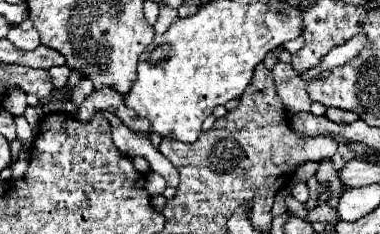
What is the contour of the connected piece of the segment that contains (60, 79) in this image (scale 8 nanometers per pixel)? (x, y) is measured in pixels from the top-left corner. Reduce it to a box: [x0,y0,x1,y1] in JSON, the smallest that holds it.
[48,65,70,89]

